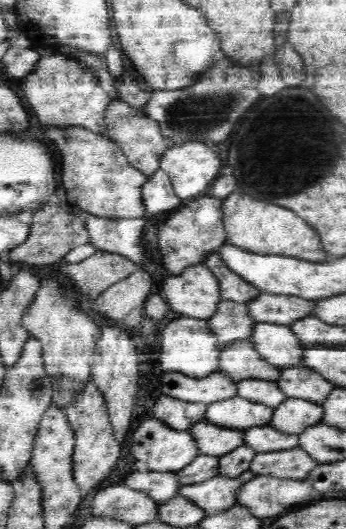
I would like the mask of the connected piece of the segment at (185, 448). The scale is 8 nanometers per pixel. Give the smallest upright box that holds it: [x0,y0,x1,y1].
[130,416,200,472]

